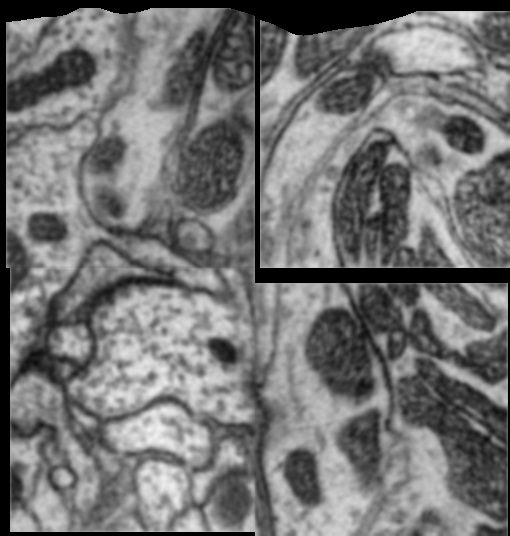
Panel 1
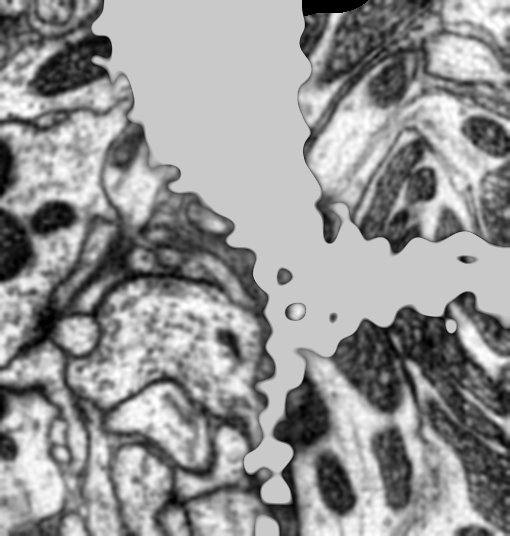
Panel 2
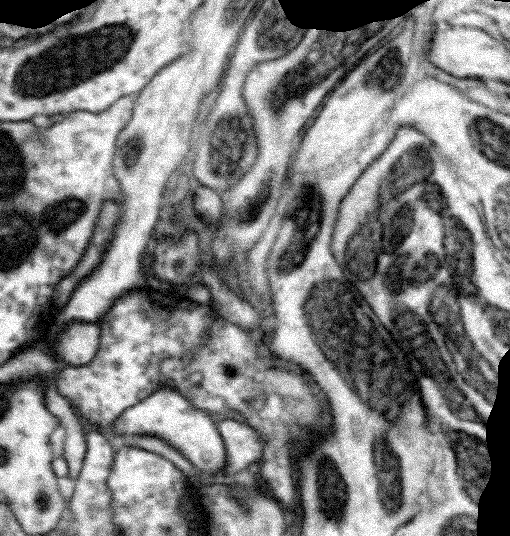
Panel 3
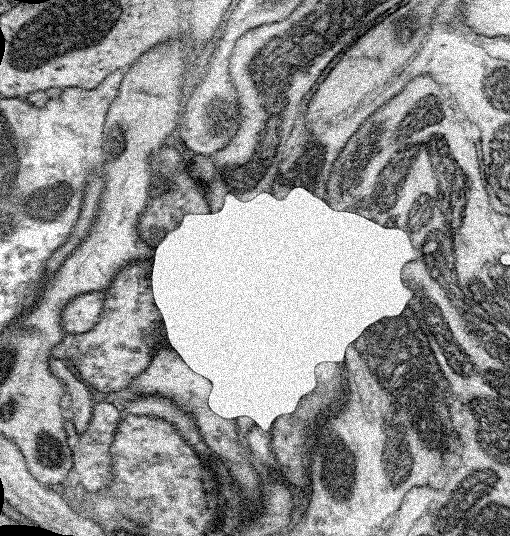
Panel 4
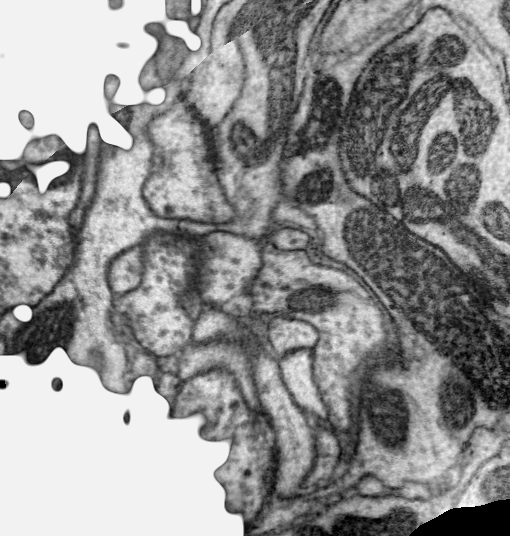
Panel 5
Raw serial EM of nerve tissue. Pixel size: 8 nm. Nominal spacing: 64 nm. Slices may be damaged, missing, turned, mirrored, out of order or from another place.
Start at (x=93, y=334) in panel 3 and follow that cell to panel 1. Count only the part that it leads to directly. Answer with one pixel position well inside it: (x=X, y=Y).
(x=74, y=342)

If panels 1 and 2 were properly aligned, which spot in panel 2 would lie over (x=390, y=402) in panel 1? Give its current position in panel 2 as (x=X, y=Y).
(x=408, y=405)

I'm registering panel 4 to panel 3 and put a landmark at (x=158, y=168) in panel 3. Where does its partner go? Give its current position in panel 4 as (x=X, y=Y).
(x=150, y=142)

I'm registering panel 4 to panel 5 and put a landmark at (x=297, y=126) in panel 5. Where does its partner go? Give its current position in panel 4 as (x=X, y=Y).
(x=281, y=167)

